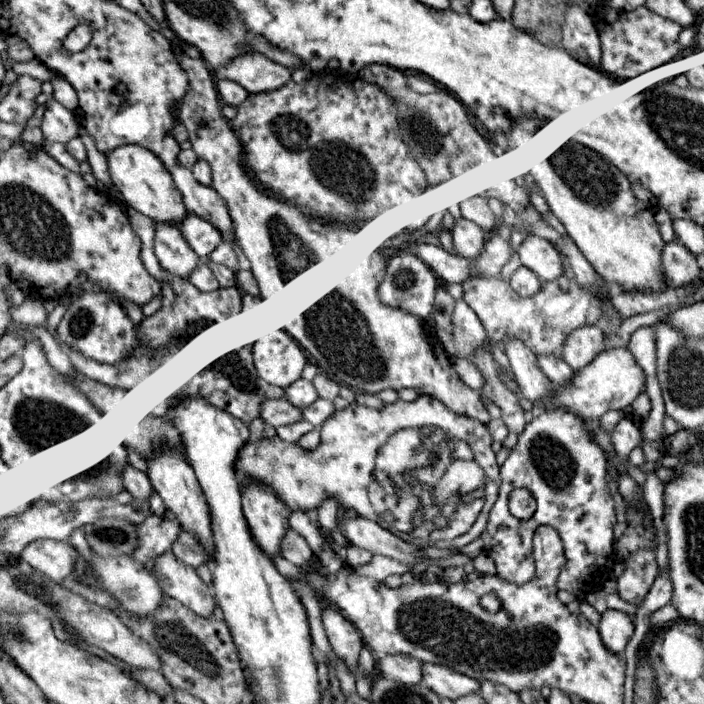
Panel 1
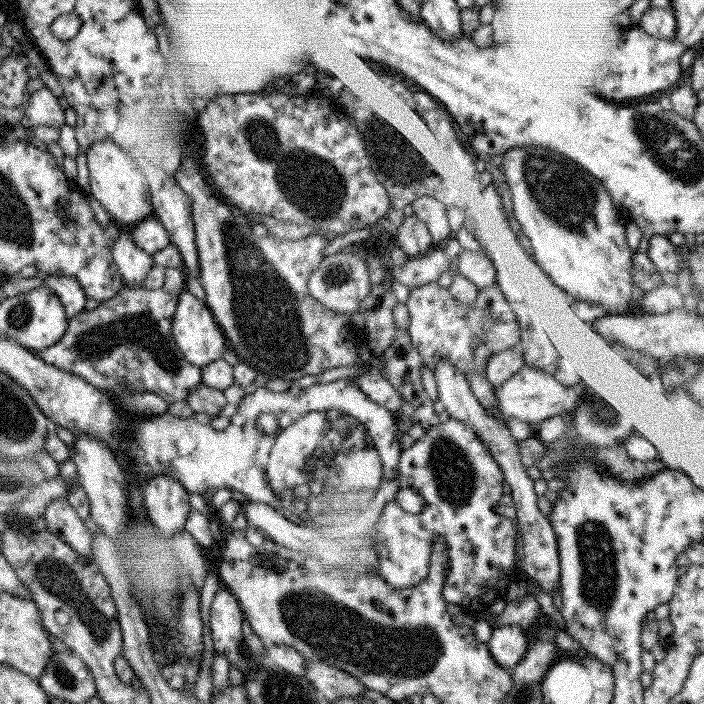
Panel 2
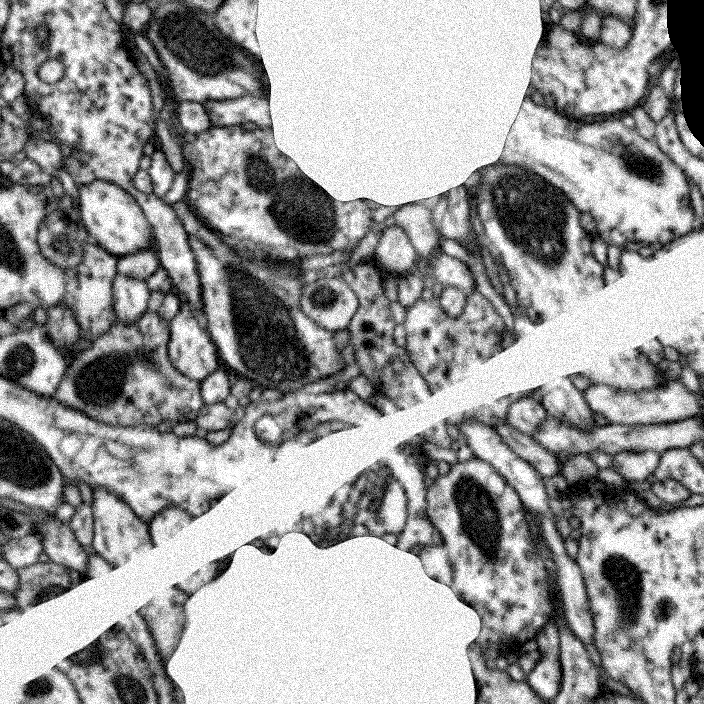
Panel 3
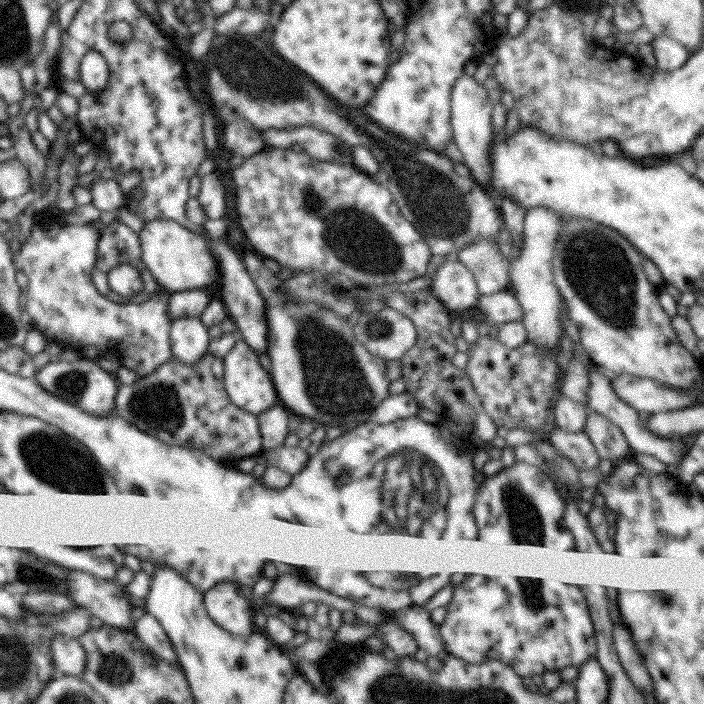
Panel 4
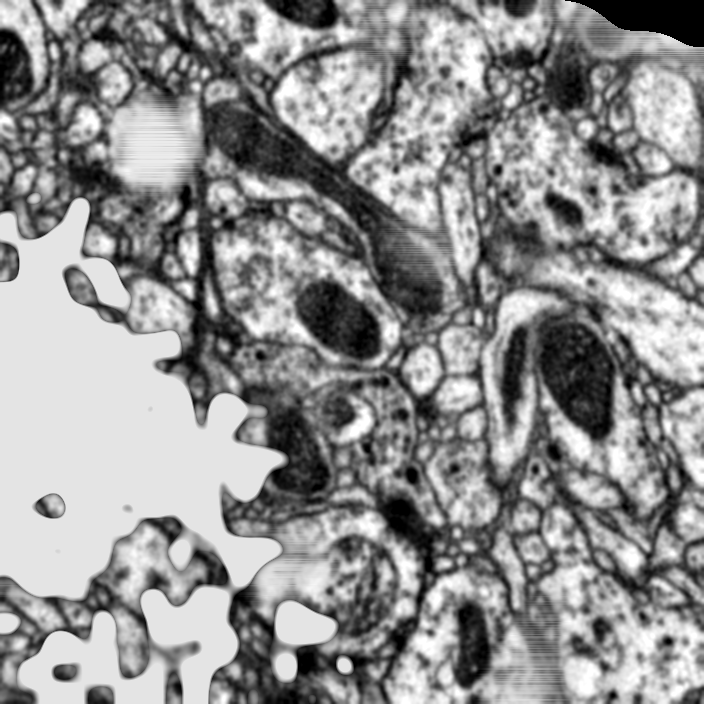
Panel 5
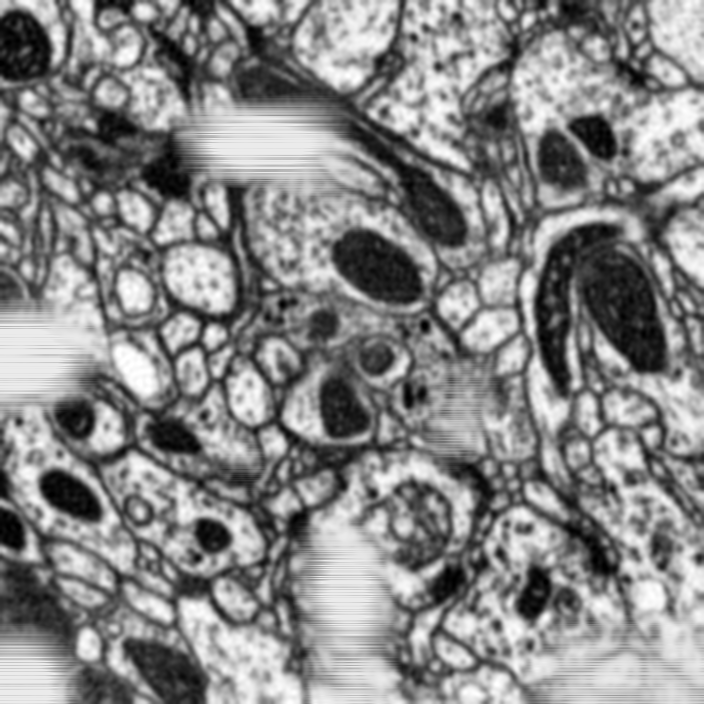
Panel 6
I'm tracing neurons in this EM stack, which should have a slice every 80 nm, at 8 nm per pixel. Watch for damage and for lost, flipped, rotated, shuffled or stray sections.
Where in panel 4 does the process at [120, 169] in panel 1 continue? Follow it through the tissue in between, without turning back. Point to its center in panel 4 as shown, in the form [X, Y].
[179, 261]

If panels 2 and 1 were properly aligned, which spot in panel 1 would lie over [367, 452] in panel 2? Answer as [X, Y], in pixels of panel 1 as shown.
[472, 466]

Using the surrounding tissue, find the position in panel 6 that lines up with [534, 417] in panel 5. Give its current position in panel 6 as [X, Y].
[575, 342]

